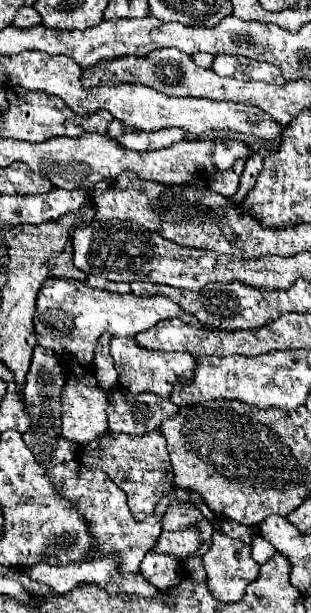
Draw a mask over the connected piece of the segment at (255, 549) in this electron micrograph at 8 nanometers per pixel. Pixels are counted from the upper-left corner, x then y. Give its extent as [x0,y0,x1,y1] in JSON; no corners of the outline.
[252,533,276,565]

